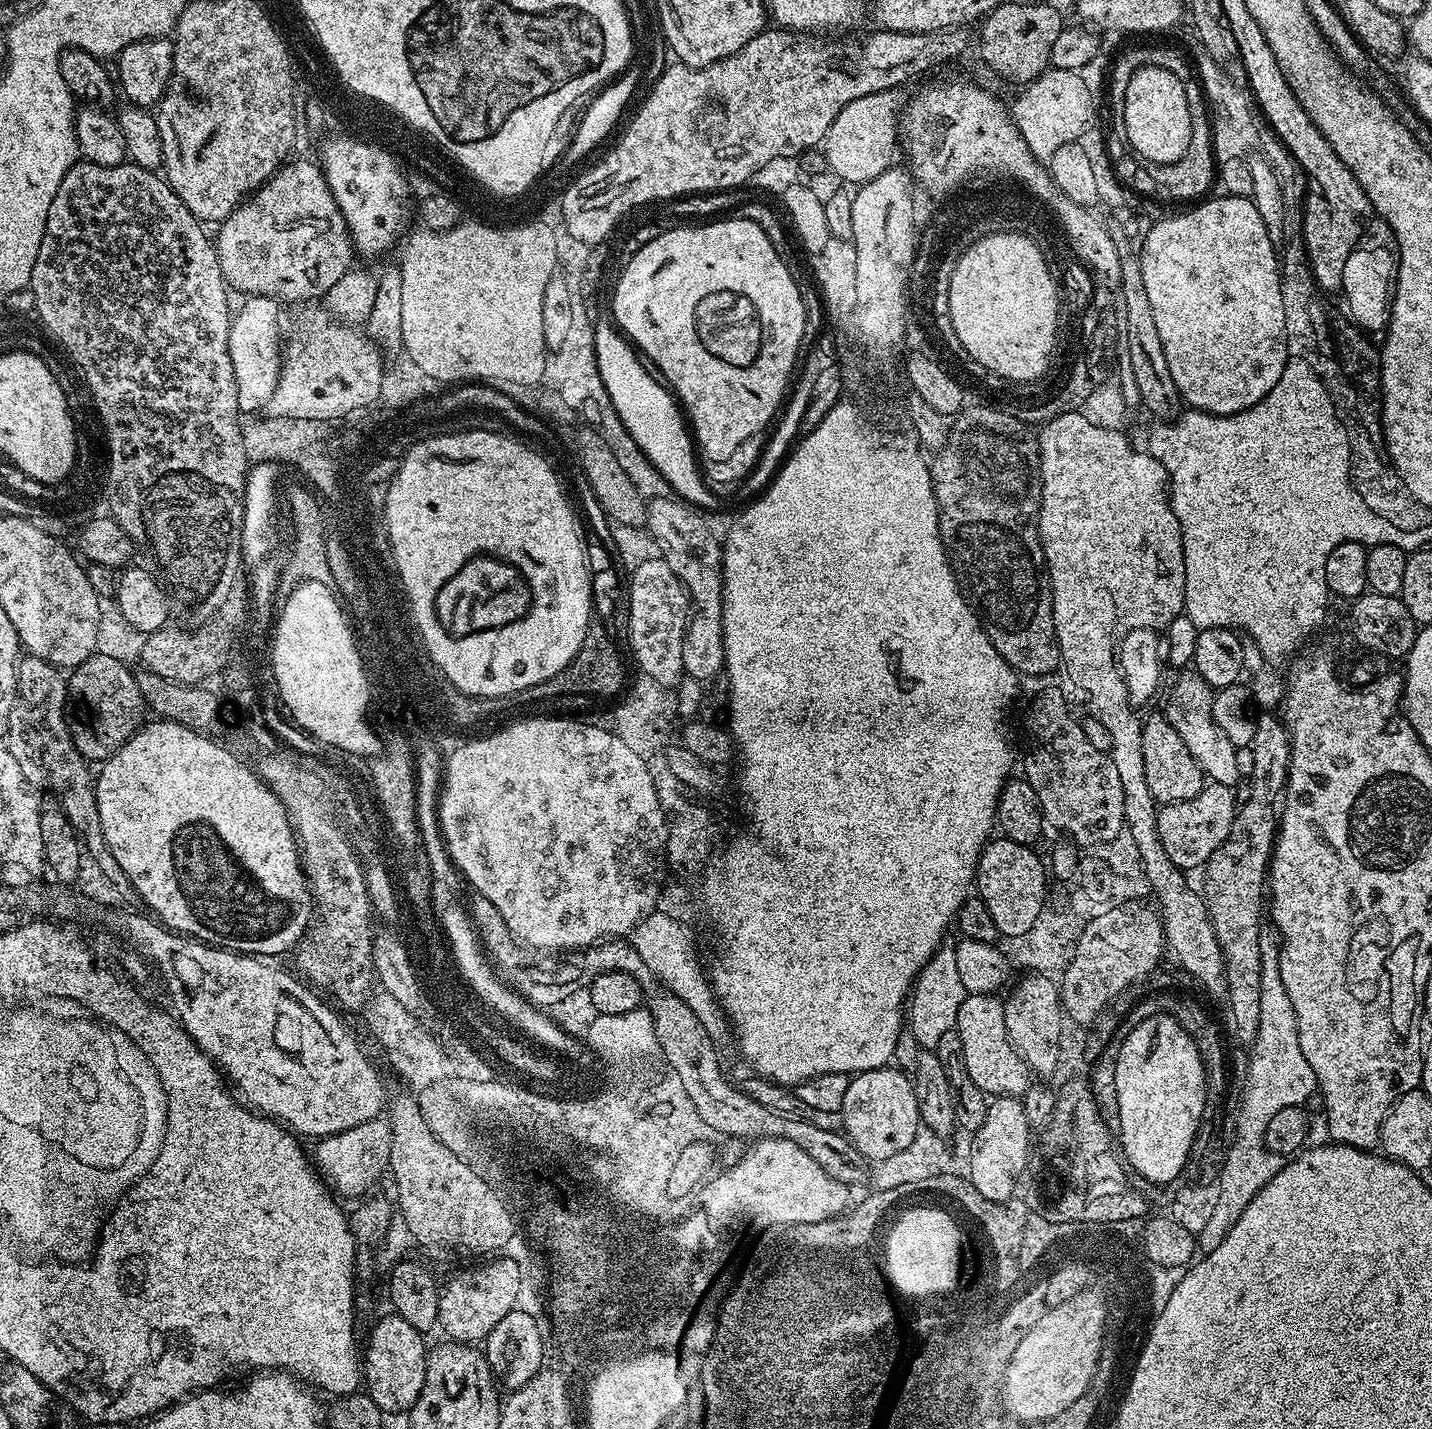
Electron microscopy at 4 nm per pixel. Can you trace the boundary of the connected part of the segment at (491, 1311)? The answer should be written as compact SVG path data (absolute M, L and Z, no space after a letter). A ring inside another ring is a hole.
M507 1261L483 1268L480 1262L464 1266L448 1281L440 1284L438 1324L449 1341L462 1344L484 1342L494 1326L501 1322L504 1312L512 1311L511 1302L517 1289L516 1265ZM472 1267L472 1268L468 1268Z

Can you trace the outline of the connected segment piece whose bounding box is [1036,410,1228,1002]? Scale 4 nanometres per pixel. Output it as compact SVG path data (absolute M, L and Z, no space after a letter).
M1080 410L1067 412L1058 418L1047 421L1044 428L1038 432L1038 443L1040 446L1040 514L1036 518L1036 524L1040 528L1040 541L1044 547L1044 563L1048 570L1048 583L1052 585L1052 613L1054 614L1054 630L1056 631L1056 641L1060 647L1059 659L1068 667L1068 676L1088 695L1088 700L1092 703L1095 719L1110 730L1112 739L1112 751L1110 753L1114 767L1118 769L1118 778L1122 778L1122 790L1124 791L1124 822L1127 835L1132 835L1131 847L1140 861L1140 867L1144 869L1144 877L1148 879L1148 887L1151 895L1156 895L1155 903L1162 909L1162 914L1166 917L1170 926L1172 944L1175 944L1176 951L1183 956L1184 963L1208 984L1214 998L1218 1002L1227 1001L1228 983L1224 973L1224 955L1222 946L1216 937L1216 931L1212 925L1212 919L1208 913L1208 904L1203 895L1196 892L1188 885L1185 873L1166 855L1166 850L1162 850L1162 838L1158 838L1158 805L1154 794L1150 794L1150 786L1146 782L1146 769L1142 759L1142 730L1144 729L1142 721L1132 712L1128 712L1128 700L1124 700L1124 684L1120 684L1120 676L1116 676L1116 668L1112 668L1112 648L1116 648L1116 640L1128 632L1128 628L1136 628L1136 624L1164 624L1164 620L1174 622L1184 611L1184 591L1186 590L1186 566L1184 565L1184 547L1182 546L1182 530L1178 526L1178 518L1172 509L1172 498L1168 490L1168 475L1162 466L1162 462L1155 460L1151 452L1135 448L1127 440L1125 433L1118 429L1107 429L1101 426L1094 426L1089 419L1084 418Z

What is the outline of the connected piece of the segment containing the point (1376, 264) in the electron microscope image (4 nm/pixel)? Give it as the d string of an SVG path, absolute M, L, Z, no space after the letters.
M1376 218L1365 228L1360 240L1343 267L1340 292L1348 307L1347 319L1365 333L1383 333L1388 327L1388 313L1392 311L1392 293L1396 278L1398 253L1396 236L1385 220Z

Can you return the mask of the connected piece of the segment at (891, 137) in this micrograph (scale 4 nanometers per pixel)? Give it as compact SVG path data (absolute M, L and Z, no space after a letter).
M903 87L887 88L885 91L876 91L874 94L863 95L847 103L838 116L831 123L830 130L822 141L822 151L827 160L828 169L840 179L859 186L872 181L878 175L893 165L898 150L898 139L900 136L899 117L900 111L906 102L905 89Z

